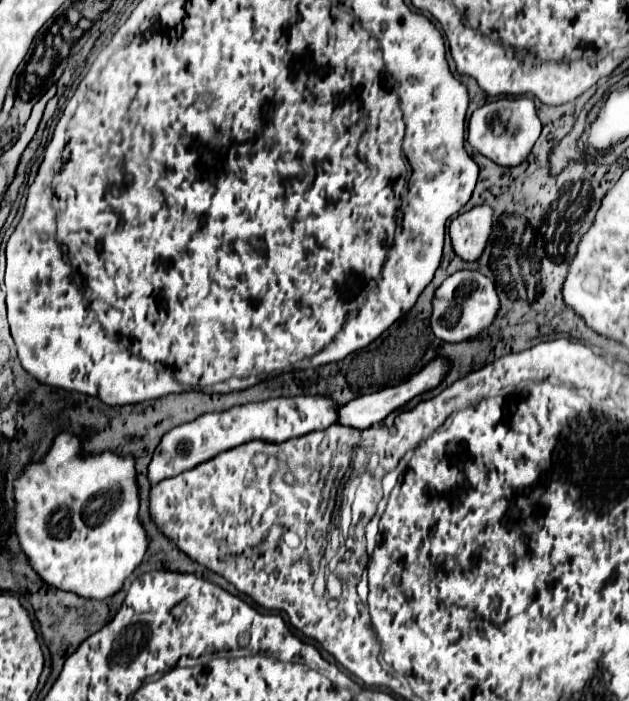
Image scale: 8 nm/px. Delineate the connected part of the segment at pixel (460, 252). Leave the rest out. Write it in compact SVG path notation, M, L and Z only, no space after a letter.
M478 205L452 219L448 227L452 249L462 261L474 263L482 257L492 235L492 215L490 205Z

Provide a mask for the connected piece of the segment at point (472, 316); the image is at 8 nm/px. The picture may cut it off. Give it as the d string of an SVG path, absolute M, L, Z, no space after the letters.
M458 271L450 275L436 291L432 301L432 319L430 327L434 335L448 343L462 343L468 339L478 339L496 319L500 311L500 297L492 279L482 275L480 271Z

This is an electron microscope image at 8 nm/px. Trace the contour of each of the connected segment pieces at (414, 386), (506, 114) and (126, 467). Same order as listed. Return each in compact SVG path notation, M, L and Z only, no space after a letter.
M430 363L428 367L424 367L424 371L420 371L420 375L412 375L412 379L404 381L402 385L388 387L388 389L378 391L378 393L372 393L372 395L362 395L362 397L346 403L344 407L340 407L338 421L336 423L338 425L346 425L346 427L354 427L354 429L368 429L372 425L378 425L380 421L386 419L388 413L392 413L394 409L402 407L406 401L410 401L418 393L424 393L424 391L434 389L440 383L440 379L444 377L444 371L448 371L448 363Z
M514 97L514 99L498 99L492 103L482 105L476 109L470 117L470 127L468 127L468 143L482 153L484 157L492 159L494 163L502 167L514 167L524 161L536 139L540 137L542 123L536 115L534 101L528 97Z
M60 433L54 439L44 461L28 465L28 471L20 479L16 479L16 515L18 515L16 529L18 529L20 545L22 545L24 553L30 557L32 567L40 573L40 577L58 589L74 591L74 593L90 597L90 599L108 599L116 591L120 591L124 579L140 565L144 551L148 547L146 533L138 521L138 487L136 487L136 479L132 479L132 459L120 459L118 455L92 455L88 459L80 459L80 439L72 433Z

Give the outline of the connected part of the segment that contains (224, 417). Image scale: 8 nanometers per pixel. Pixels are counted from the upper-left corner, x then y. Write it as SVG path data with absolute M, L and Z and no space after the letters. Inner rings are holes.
M300 395L292 399L268 399L260 403L246 403L222 413L206 413L190 423L174 427L162 437L148 465L148 481L156 485L162 479L176 477L178 473L194 469L196 465L216 457L218 453L248 441L258 439L266 443L284 443L292 437L302 437L306 433L326 429L336 421L336 411L338 411L338 405L332 403L330 399Z

